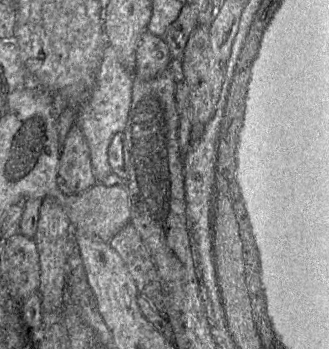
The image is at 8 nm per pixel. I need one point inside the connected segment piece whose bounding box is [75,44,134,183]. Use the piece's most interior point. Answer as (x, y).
(104, 114)

